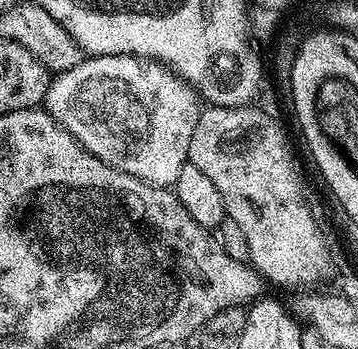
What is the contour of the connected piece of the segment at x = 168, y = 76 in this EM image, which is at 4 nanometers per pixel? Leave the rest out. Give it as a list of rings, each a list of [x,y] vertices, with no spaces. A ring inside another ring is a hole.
[[[95,55],[83,58],[80,65],[76,65],[67,71],[57,72],[50,80],[50,88],[44,100],[45,110],[50,112],[50,116],[60,124],[82,147],[88,149],[100,161],[120,169],[137,179],[143,179],[146,183],[151,183],[154,187],[169,188],[180,177],[180,169],[188,162],[188,145],[192,145],[192,132],[196,129],[196,121],[200,121],[204,110],[203,100],[197,91],[175,73],[165,63],[153,59],[142,59],[134,63],[134,68],[138,70],[138,139],[132,139],[130,149],[132,159],[122,159],[114,155],[114,143],[110,133],[98,133],[98,121],[90,119],[90,105],[86,105],[90,97],[90,79],[98,79],[98,67],[106,67],[106,75],[110,75],[110,55]]]

